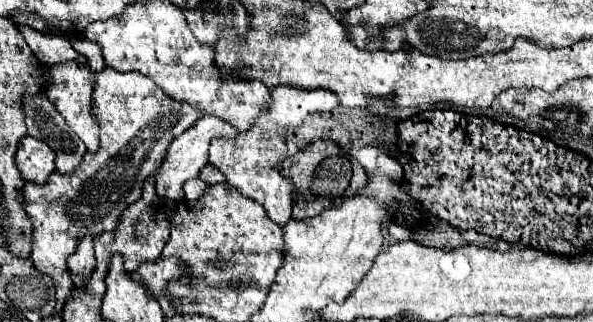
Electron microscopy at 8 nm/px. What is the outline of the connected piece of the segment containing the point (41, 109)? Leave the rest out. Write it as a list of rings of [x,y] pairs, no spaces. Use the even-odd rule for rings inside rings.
[[[39,92],[37,96],[25,96],[25,124],[29,136],[43,140],[51,150],[55,150],[57,170],[61,174],[79,166],[87,148],[45,94]]]

